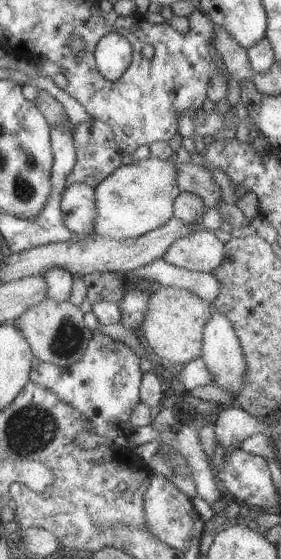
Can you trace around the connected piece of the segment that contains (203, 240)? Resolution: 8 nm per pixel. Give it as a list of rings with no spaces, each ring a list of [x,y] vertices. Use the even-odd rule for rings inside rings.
[[[211,230],[190,231],[187,235],[174,239],[162,253],[161,259],[169,265],[191,270],[210,272],[223,259],[223,244]]]

